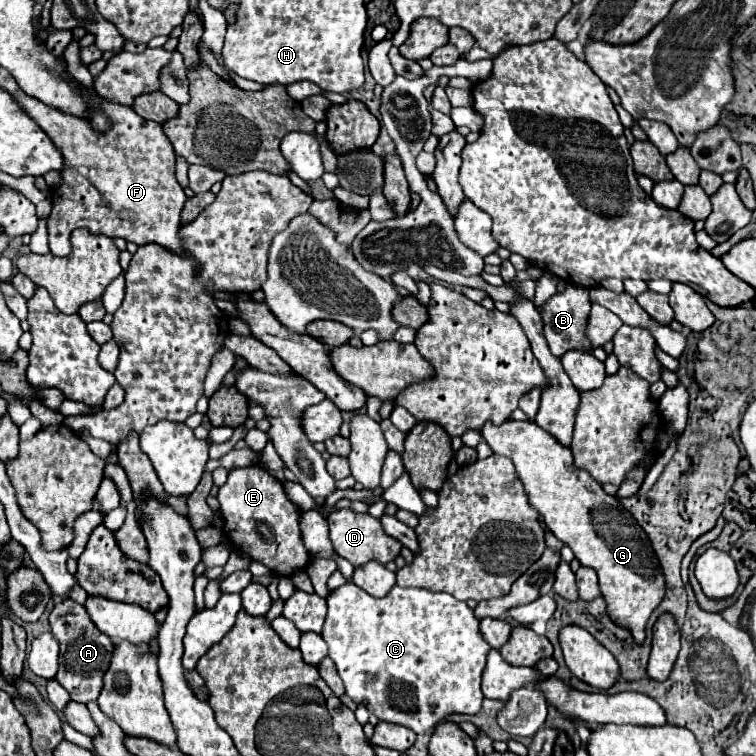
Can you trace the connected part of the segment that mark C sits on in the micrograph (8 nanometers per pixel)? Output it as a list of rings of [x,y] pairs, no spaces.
[[[345,582],[343,586],[339,586],[337,590],[333,590],[327,596],[327,606],[329,606],[329,612],[327,612],[327,618],[325,618],[325,626],[323,626],[321,636],[323,636],[323,640],[329,646],[329,658],[337,666],[337,672],[339,672],[343,684],[345,684],[347,696],[353,702],[357,702],[357,704],[365,704],[369,708],[369,712],[373,712],[379,720],[407,726],[417,736],[423,736],[429,730],[433,730],[433,726],[437,722],[441,722],[445,716],[449,716],[449,714],[477,714],[481,710],[481,704],[483,704],[483,698],[485,698],[483,692],[481,692],[481,674],[485,670],[487,654],[493,648],[485,642],[485,638],[481,634],[481,628],[479,628],[479,622],[481,620],[475,618],[473,610],[467,606],[467,602],[459,602],[457,598],[453,598],[447,592],[431,592],[431,590],[421,590],[421,588],[401,588],[397,584],[393,586],[393,590],[389,590],[389,594],[385,598],[373,598],[365,590],[361,590],[359,586],[355,586],[353,582]]]

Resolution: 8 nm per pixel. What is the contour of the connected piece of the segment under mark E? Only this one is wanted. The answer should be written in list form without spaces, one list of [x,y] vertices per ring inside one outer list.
[[[262,465],[233,468],[227,482],[217,494],[219,512],[223,516],[223,534],[235,548],[251,554],[253,560],[265,564],[279,576],[289,576],[297,568],[305,568],[311,560],[303,546],[299,532],[299,508],[289,502],[277,478],[273,478]]]

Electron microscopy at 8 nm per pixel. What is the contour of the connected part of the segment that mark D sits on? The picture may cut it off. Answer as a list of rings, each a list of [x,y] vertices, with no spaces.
[[[341,508],[341,510],[333,510],[327,516],[327,522],[329,522],[329,536],[335,552],[347,558],[353,566],[361,566],[369,560],[379,560],[381,564],[387,564],[401,550],[401,542],[385,534],[379,518],[373,518],[371,514],[359,514],[359,512],[353,512],[351,508]]]

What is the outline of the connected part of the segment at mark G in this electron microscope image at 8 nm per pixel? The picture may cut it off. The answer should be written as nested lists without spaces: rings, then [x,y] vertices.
[[[507,420],[501,426],[485,422],[481,436],[491,446],[493,454],[513,462],[529,504],[543,516],[547,528],[573,550],[583,566],[595,568],[611,620],[629,628],[635,642],[641,644],[645,640],[645,622],[665,594],[665,578],[659,572],[657,558],[651,558],[653,552],[645,532],[633,516],[615,496],[605,494],[601,484],[585,470],[575,468],[571,450],[561,446],[561,442],[533,420]]]

